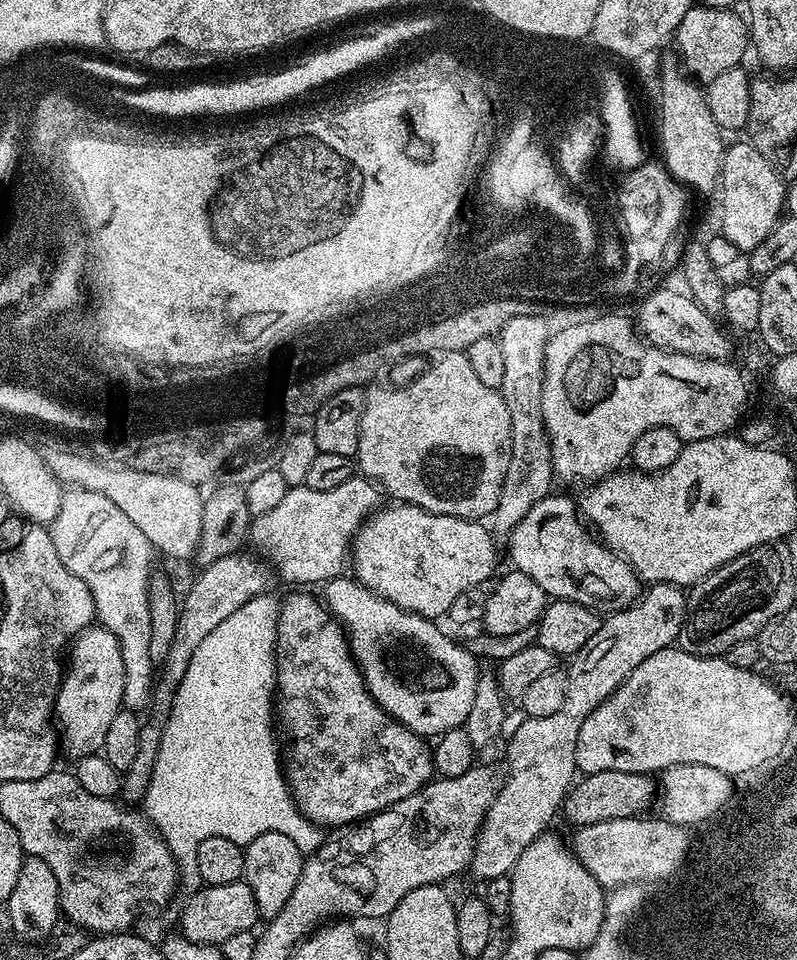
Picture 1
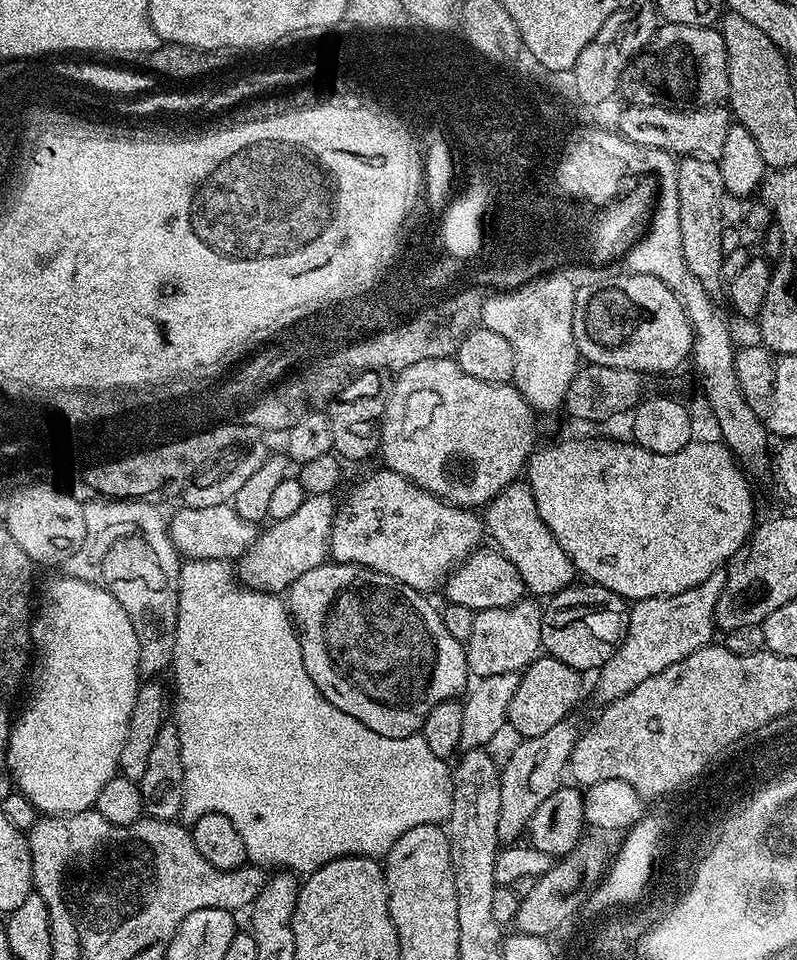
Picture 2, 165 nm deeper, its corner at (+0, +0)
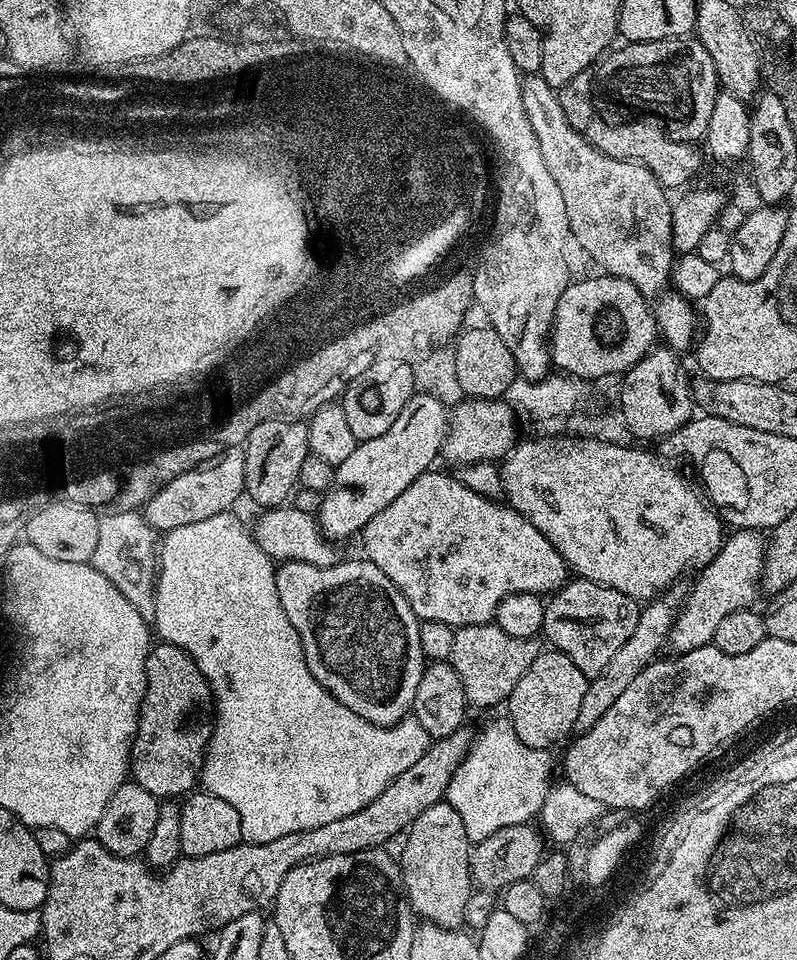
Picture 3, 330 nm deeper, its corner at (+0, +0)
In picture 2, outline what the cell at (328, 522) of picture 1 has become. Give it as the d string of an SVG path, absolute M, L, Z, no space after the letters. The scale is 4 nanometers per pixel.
M379 470L373 476L368 476L352 493L348 496L348 504L340 504L335 515L335 520L332 526L332 536L329 538L328 551L331 559L338 564L357 564L363 568L369 568L375 572L386 574L390 578L394 578L398 582L402 582L406 586L410 586L415 592L423 592L432 594L432 591L439 589L443 585L447 575L453 568L457 568L466 557L471 556L473 552L481 547L480 544L486 540L486 529L484 521L475 511L467 508L456 508L453 504L448 504L444 500L439 500L434 494L430 494L426 490L422 490L414 482L410 482L406 478L402 478L402 474L390 472L387 470Z

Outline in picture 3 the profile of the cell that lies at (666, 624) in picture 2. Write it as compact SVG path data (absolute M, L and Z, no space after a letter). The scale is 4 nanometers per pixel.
M754 528L735 529L725 539L716 557L705 568L699 569L700 577L697 578L692 593L683 597L672 633L668 636L668 644L673 648L673 653L709 647L714 638L714 630L718 630L726 614L734 614L734 610L755 605L756 595L761 595L762 592L765 547L765 537Z

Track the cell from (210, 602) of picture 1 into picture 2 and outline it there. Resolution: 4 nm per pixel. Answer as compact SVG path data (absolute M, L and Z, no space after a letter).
M328 495L307 496L297 513L289 517L271 521L268 529L257 535L256 541L240 557L238 567L245 585L253 590L263 590L273 594L287 591L302 574L327 561L329 538L338 511L335 499Z

